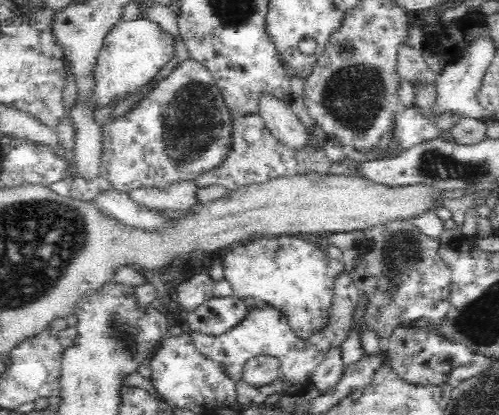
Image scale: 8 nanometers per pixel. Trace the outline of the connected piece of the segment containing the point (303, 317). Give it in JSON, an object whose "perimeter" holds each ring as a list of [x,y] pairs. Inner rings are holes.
{"perimeter":[[[280,235],[236,244],[221,260],[223,279],[240,300],[254,298],[259,305],[279,310],[287,318],[290,329],[299,338],[307,340],[326,326],[335,280],[345,272],[343,261],[330,258],[325,245],[318,241],[319,237]]]}

